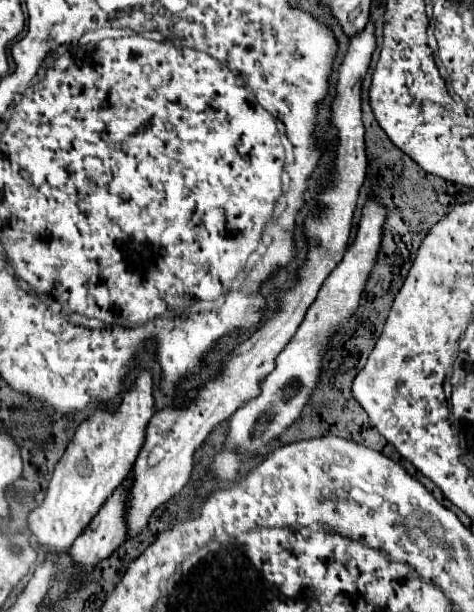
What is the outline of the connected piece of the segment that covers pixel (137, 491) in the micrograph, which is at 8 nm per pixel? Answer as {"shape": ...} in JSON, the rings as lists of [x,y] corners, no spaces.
{"shape":[[[369,19],[365,29],[353,37],[349,51],[339,67],[337,97],[331,105],[333,107],[331,121],[337,127],[337,135],[339,135],[335,171],[331,177],[331,187],[325,187],[317,197],[321,211],[305,221],[305,235],[311,243],[309,259],[299,271],[299,279],[295,287],[281,297],[279,313],[273,319],[269,319],[261,329],[257,329],[245,343],[239,343],[235,347],[235,351],[229,355],[229,359],[223,365],[221,377],[209,381],[205,387],[197,391],[191,391],[187,407],[163,409],[163,411],[153,413],[145,429],[145,443],[133,465],[133,485],[127,489],[127,503],[125,503],[127,541],[147,527],[153,511],[159,505],[173,499],[189,483],[191,471],[193,471],[193,453],[205,441],[211,429],[215,429],[221,421],[229,419],[237,411],[237,407],[241,407],[241,403],[253,399],[259,393],[259,381],[263,379],[263,375],[267,375],[269,369],[273,369],[275,357],[285,347],[285,343],[295,335],[309,305],[315,301],[321,283],[341,261],[347,249],[347,237],[349,237],[359,189],[365,181],[365,171],[367,171],[367,153],[365,153],[365,141],[363,141],[365,127],[361,119],[361,85],[369,69],[375,45],[377,45],[375,43],[375,21]]]}

